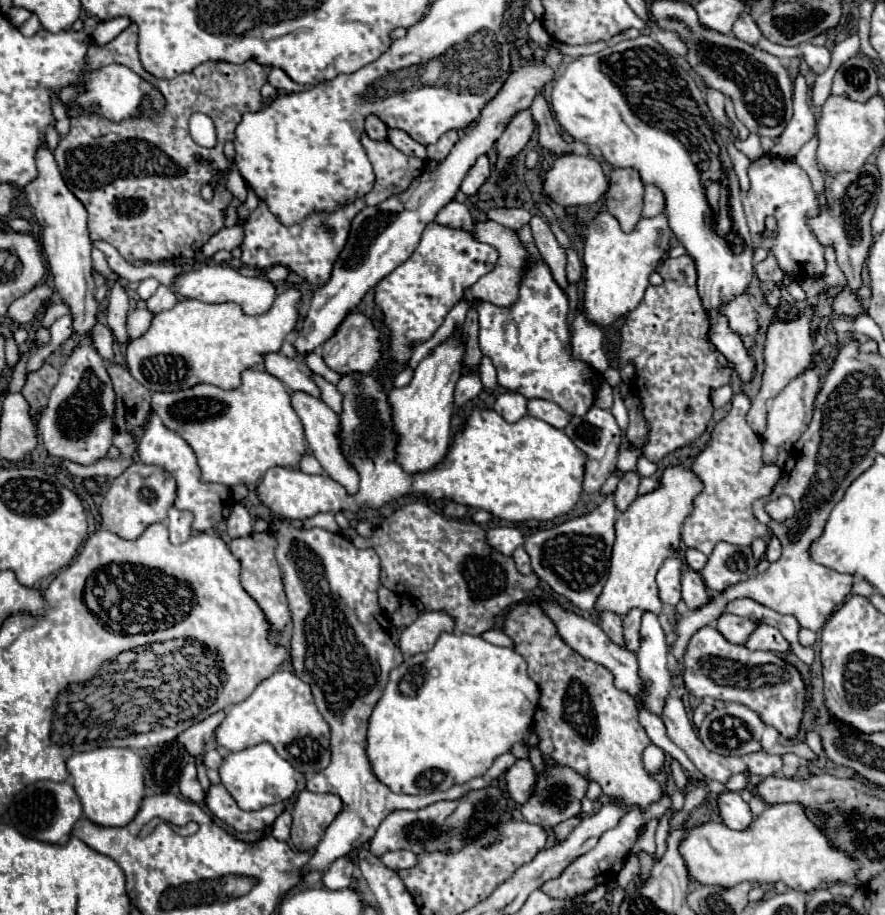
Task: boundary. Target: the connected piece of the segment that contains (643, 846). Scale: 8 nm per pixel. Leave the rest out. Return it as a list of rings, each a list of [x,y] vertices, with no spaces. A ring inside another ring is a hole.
[[[652,819],[650,820],[646,826],[645,831],[642,835],[640,835],[633,848],[631,849],[630,854],[635,854],[640,851],[645,851],[649,854],[654,854],[656,851],[656,843],[655,843],[655,833],[656,829],[659,825],[659,820]]]

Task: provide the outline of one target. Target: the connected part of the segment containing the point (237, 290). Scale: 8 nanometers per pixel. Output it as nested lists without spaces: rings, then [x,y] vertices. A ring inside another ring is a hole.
[[[201,264],[197,266],[195,270],[187,272],[187,274],[181,274],[175,284],[173,284],[173,290],[187,296],[187,298],[197,298],[201,302],[235,302],[241,306],[241,310],[245,314],[265,314],[277,292],[275,292],[275,286],[265,280],[265,278],[247,278],[247,276],[241,276],[235,268],[231,266],[221,266],[221,264]]]

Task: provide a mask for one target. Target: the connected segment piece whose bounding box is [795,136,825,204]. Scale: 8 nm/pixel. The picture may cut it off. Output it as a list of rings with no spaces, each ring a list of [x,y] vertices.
[[[813,136],[801,150],[799,154],[795,156],[795,162],[809,174],[811,178],[811,184],[813,184],[813,190],[817,192],[821,204],[825,204],[825,186],[823,186],[823,176],[821,176],[821,170],[819,170],[819,164],[817,164],[817,146],[819,146],[819,138]]]

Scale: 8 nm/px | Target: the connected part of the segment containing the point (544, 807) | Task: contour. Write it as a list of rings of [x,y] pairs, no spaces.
[[[551,760],[545,762],[545,770],[549,776],[539,776],[537,778],[537,786],[535,786],[535,794],[531,796],[531,800],[521,808],[523,816],[527,822],[531,824],[539,824],[543,828],[553,828],[555,824],[571,818],[571,816],[579,816],[581,814],[581,798],[585,796],[587,790],[587,780],[577,774],[571,768],[561,768],[555,766]]]

